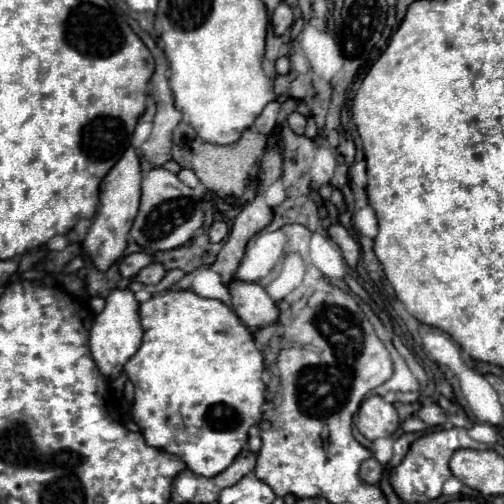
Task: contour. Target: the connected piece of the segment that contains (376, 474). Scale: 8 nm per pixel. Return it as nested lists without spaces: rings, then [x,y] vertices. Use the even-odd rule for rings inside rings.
[[[372,456],[372,458],[368,458],[368,460],[362,462],[360,478],[362,478],[364,482],[368,482],[368,484],[378,484],[382,472],[384,472],[384,464],[380,464],[380,462]]]

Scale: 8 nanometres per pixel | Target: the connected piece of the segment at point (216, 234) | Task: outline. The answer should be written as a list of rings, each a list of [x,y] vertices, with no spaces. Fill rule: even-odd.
[[[215,220],[210,226],[210,242],[222,242],[228,236],[229,227],[223,220]]]

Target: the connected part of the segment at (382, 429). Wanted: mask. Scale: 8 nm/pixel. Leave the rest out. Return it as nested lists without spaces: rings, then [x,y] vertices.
[[[370,396],[360,404],[356,426],[368,440],[388,438],[398,430],[400,418],[392,404],[384,402],[380,396]]]

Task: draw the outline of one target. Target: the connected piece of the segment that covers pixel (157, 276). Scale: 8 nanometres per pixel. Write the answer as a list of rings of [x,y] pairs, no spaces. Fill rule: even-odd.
[[[152,262],[150,266],[142,268],[142,270],[134,276],[134,280],[136,280],[136,282],[142,282],[142,284],[158,284],[158,282],[164,278],[164,274],[166,274],[164,266],[162,266],[160,262]]]

